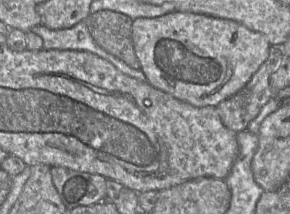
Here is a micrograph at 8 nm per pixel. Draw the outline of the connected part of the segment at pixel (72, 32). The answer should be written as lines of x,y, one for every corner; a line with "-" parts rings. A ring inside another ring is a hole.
82,20
67,29
52,30
43,24
35,26
31,32
43,40
43,49
78,50
91,52
114,65
119,71
140,81
147,81
141,69
131,68
126,63
106,52
91,37
87,22

